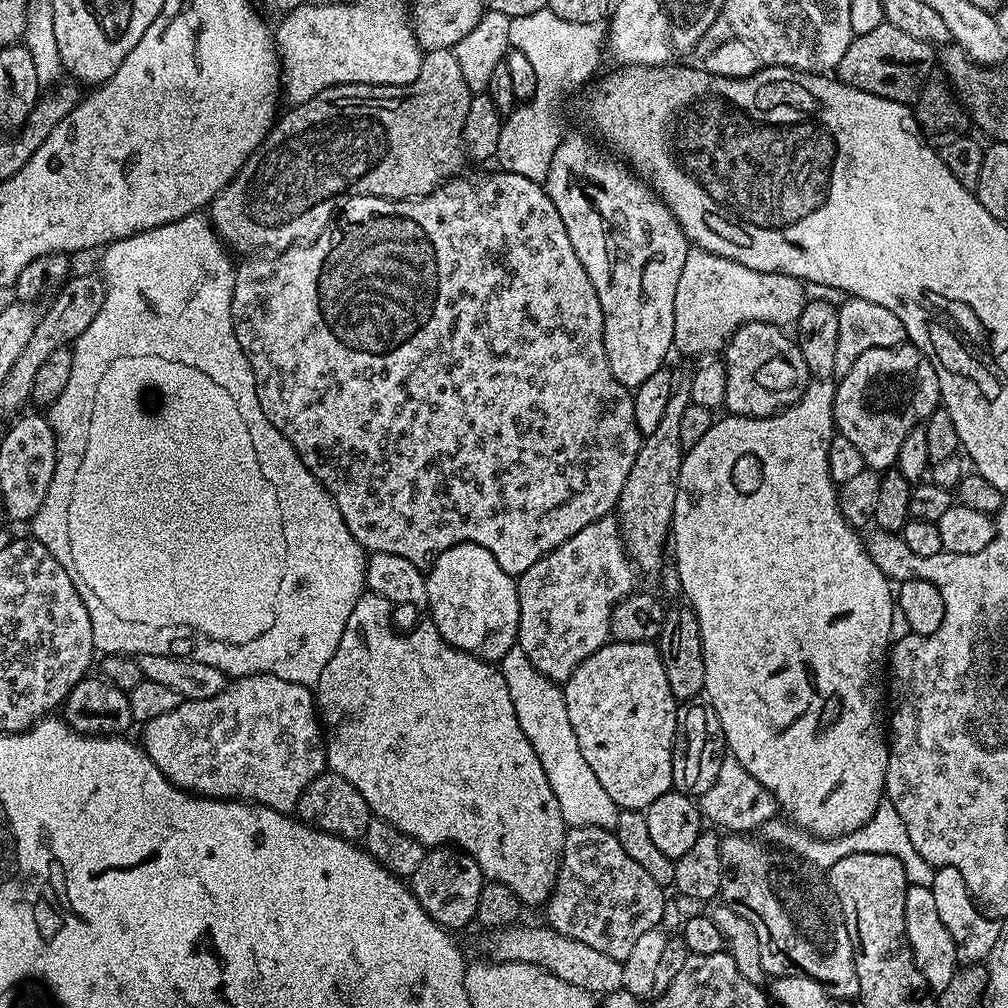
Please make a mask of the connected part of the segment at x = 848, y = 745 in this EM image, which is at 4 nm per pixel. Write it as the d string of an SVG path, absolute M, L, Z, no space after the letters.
M804 392L798 403L790 405L784 411L776 413L775 416L733 416L728 414L725 415L725 420L717 419L710 426L710 430L706 430L705 436L700 441L694 442L694 446L685 451L684 459L680 462L680 477L676 480L674 518L672 519L672 530L670 533L671 547L673 549L676 547L674 567L680 579L680 590L683 599L686 598L689 600L685 601L687 601L692 611L696 614L700 633L702 634L702 658L706 662L706 682L704 683L703 695L706 697L708 703L714 706L714 710L718 714L718 722L722 722L724 743L727 751L738 762L742 762L742 766L746 766L746 770L758 783L766 786L766 790L770 790L774 794L777 809L791 823L799 826L803 831L811 832L812 835L821 838L845 836L854 830L864 827L866 822L870 822L870 818L878 810L878 806L886 796L884 779L886 778L886 770L888 769L888 740L886 739L885 717L884 720L880 717L880 711L883 708L885 711L886 708L886 692L882 687L881 676L885 671L886 657L890 652L890 618L892 617L894 607L893 585L890 583L888 577L882 574L882 570L878 570L878 566L874 566L874 562L870 558L861 533L846 522L846 518L840 509L838 485L833 480L830 474L830 466L828 465L828 447L834 435L834 421L832 419L833 406L834 400L828 400L828 392Z

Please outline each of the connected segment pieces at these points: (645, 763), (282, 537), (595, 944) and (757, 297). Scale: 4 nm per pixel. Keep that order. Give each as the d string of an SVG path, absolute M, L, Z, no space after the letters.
M612 640L580 663L562 687L566 715L570 717L570 726L574 726L582 758L586 758L598 782L602 782L606 794L614 798L620 809L646 810L662 794L673 791L672 748L678 743L678 701L670 694L670 682L666 682L666 670L662 670L660 650L655 643Z
M193 214L178 222L158 226L154 230L146 230L133 236L127 236L103 249L102 255L104 257L101 258L100 269L98 269L105 286L102 308L98 310L94 322L90 322L90 326L86 326L86 330L82 330L82 334L75 344L71 345L72 365L70 366L70 378L66 381L66 390L62 390L58 402L54 402L46 412L46 419L52 425L56 435L57 458L54 466L54 478L50 478L50 490L46 490L46 498L42 502L42 506L30 521L30 527L32 527L30 532L34 539L40 542L42 546L46 546L50 554L58 560L66 574L70 576L74 589L81 596L82 602L85 603L94 630L95 651L97 653L135 654L136 656L142 654L188 656L194 662L206 662L206 666L214 666L218 670L222 670L225 676L229 678L252 676L256 672L269 672L271 676L277 676L286 682L298 682L302 686L312 688L318 682L318 678L322 678L322 670L326 670L326 662L330 662L330 658L334 658L334 650L338 650L338 642L342 642L342 630L346 630L346 621L350 618L351 612L354 611L354 606L358 606L358 598L363 596L366 591L364 583L364 575L368 565L366 550L357 542L354 534L350 534L350 530L330 493L317 482L314 474L310 474L310 470L306 470L306 466L302 462L302 458L298 458L294 446L290 446L287 438L270 422L270 418L266 418L266 414L262 414L262 402L258 402L254 370L250 370L250 362L246 358L242 346L238 346L238 338L234 334L232 295L234 294L236 268L227 254L229 255L224 241L220 239L219 234L212 227L211 219L204 214Z
M602 826L569 827L564 834L564 845L560 855L560 869L556 875L556 884L546 901L548 908L547 927L558 934L566 934L566 938L574 938L578 942L586 942L593 950L601 954L610 954L610 958L624 961L634 950L638 938L646 934L646 930L661 927L660 919L664 916L665 889L626 850L622 850L622 842L618 842L615 831Z
M695 246L689 247L686 254L686 263L682 266L682 275L678 278L678 291L674 294L674 338L672 339L673 349L684 356L700 356L696 358L704 358L709 354L716 354L727 344L728 339L735 334L743 324L750 322L770 322L771 324L779 324L781 326L795 325L796 319L802 314L806 303L806 295L804 296L805 281L787 276L786 274L774 274L773 272L759 272L758 270L750 270L750 266L742 266L742 262L734 262L730 258L722 258L718 254L708 252L705 248Z

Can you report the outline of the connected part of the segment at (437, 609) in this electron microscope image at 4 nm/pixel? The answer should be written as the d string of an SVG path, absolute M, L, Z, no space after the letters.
M477 544L450 546L426 572L427 611L448 644L480 660L499 662L518 641L516 580L498 566L498 558Z

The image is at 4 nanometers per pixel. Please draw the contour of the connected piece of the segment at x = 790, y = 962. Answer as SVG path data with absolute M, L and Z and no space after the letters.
M728 834L720 841L720 853L722 854L722 866L724 867L724 881L720 887L719 899L730 910L741 915L742 918L750 922L754 926L754 931L758 936L758 942L761 943L760 960L764 964L764 971L769 977L778 976L805 976L814 982L818 982L822 986L822 990L835 1000L843 1000L845 1002L855 1001L860 995L860 987L858 986L858 974L856 973L856 951L854 949L854 941L852 935L848 932L848 927L844 925L844 913L840 911L838 898L836 894L828 886L825 873L821 869L813 868L806 861L800 859L799 856L791 855L775 846L769 846L763 839L757 838L752 834Z

